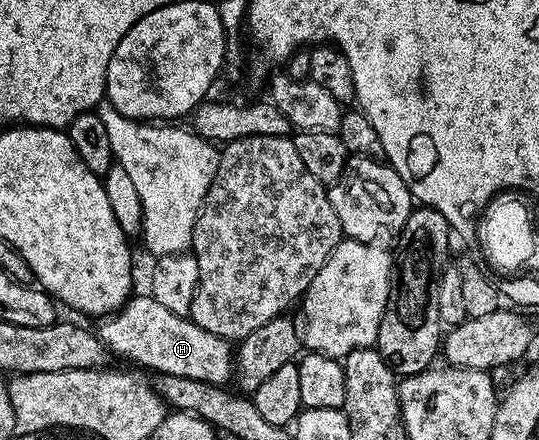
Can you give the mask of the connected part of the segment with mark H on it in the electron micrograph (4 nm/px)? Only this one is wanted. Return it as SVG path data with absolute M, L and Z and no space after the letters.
M151 294L133 295L118 312L112 313L98 328L100 341L109 353L125 356L156 374L174 374L178 378L194 378L207 384L227 385L234 376L234 348L223 335L202 330L188 316L166 310Z

